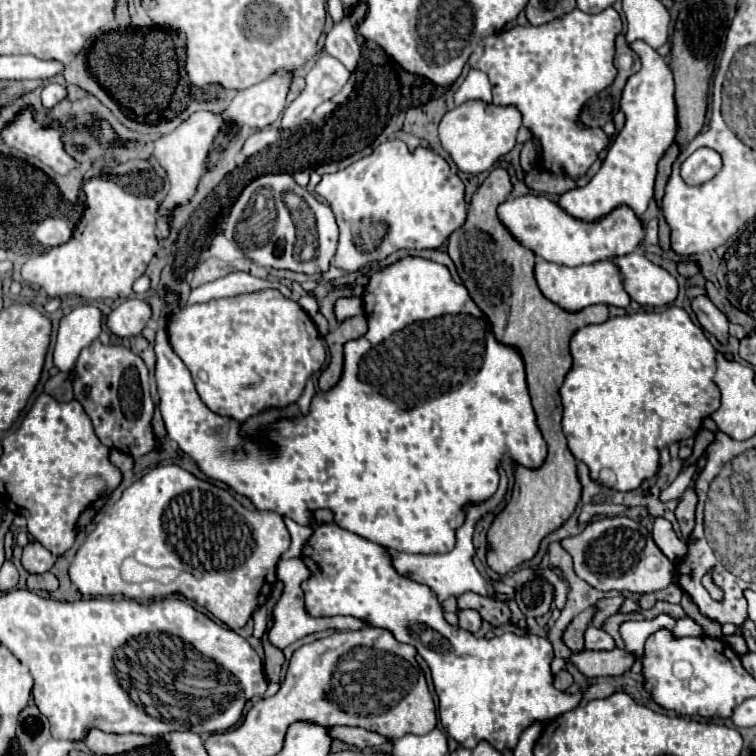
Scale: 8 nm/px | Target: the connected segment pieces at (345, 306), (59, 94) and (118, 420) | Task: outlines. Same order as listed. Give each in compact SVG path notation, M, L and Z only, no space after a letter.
M352 295L352 297L338 297L334 301L334 317L338 323L342 323L344 319L352 317L352 315L364 315L364 303L360 297Z
M48 83L44 89L42 89L42 103L44 107L54 107L58 101L62 101L64 97L68 95L66 87L64 85L58 85L58 83Z
M100 339L92 341L78 357L76 363L78 379L74 385L74 397L82 403L88 417L92 419L98 439L134 459L154 449L152 413L154 401L148 391L148 369L144 361L122 345L104 345Z

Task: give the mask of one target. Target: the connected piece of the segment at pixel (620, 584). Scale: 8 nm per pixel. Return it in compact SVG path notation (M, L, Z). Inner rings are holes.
M606 517L592 521L580 535L562 539L560 543L574 557L576 575L600 591L616 589L642 595L668 587L676 577L676 567L656 547L648 529L628 517Z

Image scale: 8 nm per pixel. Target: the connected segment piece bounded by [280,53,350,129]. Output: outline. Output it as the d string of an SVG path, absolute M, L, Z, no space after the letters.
M322 53L306 75L306 89L286 107L280 119L280 129L294 129L300 123L308 121L314 109L322 101L336 95L348 79L350 71L338 59L328 53Z

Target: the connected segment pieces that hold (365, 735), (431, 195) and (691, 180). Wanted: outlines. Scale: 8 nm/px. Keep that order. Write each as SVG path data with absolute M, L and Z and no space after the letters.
M332 727L330 735L334 739L342 739L344 743L358 747L358 749L380 747L382 743L388 741L382 735L376 735L374 731L368 731L368 729L362 729L362 727Z
M398 139L378 145L372 155L342 171L322 175L316 193L336 215L340 239L334 267L346 273L362 271L370 263L384 259L398 249L438 249L466 219L462 179L432 147L416 147L414 151L408 151L406 143Z
M696 149L680 167L680 175L688 185L700 185L710 181L720 171L720 157L712 149Z

